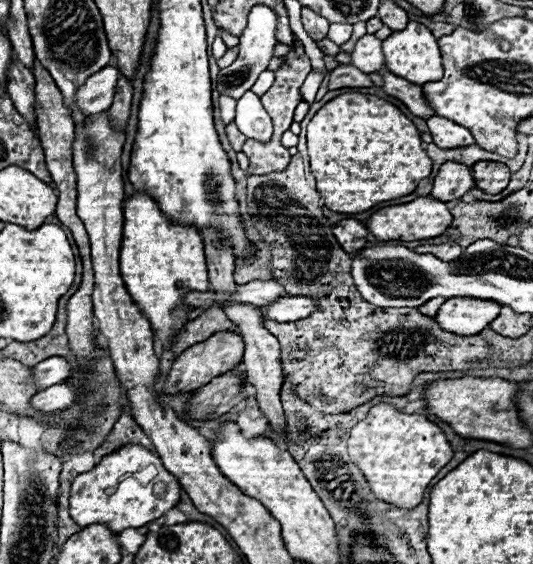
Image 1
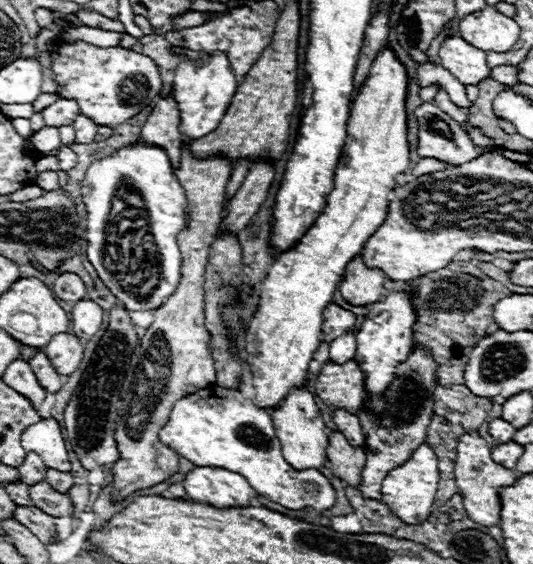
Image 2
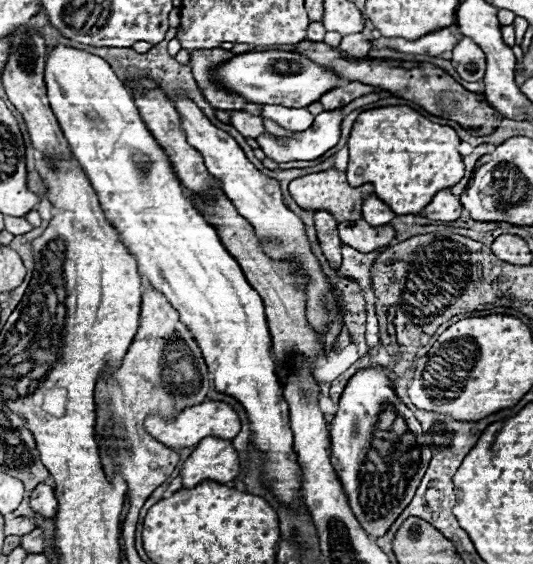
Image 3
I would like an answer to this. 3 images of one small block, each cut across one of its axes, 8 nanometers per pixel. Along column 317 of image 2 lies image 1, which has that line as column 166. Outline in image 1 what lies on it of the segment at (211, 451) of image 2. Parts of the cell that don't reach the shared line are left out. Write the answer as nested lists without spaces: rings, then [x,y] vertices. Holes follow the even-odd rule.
[[[128,442],[118,450],[106,454],[100,464],[96,464],[90,472],[76,476],[70,490],[70,514],[72,518],[84,528],[88,524],[108,524],[114,532],[122,532],[126,528],[140,528],[148,522],[164,516],[166,510],[174,508],[180,502],[180,482],[172,476],[162,464],[160,458],[150,452],[148,448]],[[142,464],[154,464],[158,468],[158,476],[146,485],[141,484],[136,478],[130,477],[120,480],[126,472],[136,472]],[[162,484],[162,494],[154,488]]]

